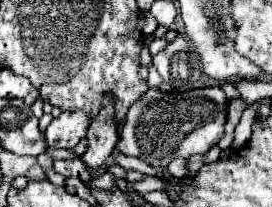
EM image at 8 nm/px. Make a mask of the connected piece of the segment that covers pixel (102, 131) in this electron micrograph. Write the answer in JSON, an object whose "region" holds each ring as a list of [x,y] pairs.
{"region":[[[105,99],[101,113],[91,121],[87,139],[89,147],[81,155],[81,161],[89,167],[89,171],[99,171],[117,143],[117,123],[113,119],[111,99]]]}

